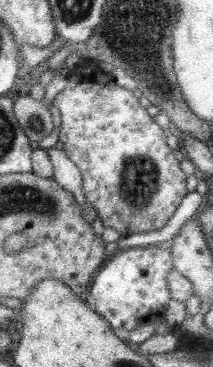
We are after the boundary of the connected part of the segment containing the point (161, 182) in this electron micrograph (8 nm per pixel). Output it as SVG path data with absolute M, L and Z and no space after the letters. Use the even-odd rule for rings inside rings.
M79 67L75 68L71 72L66 86L58 92L52 99L52 104L60 113L60 125L59 125L59 142L62 143L64 154L77 166L81 176L81 191L84 195L84 200L89 207L92 207L96 211L96 215L99 217L103 227L110 227L117 230L120 235L132 234L132 233L145 233L146 231L157 231L161 229L169 221L169 218L173 215L173 211L179 202L181 197L186 194L185 191L185 175L183 171L179 169L179 163L177 159L171 155L171 149L165 145L165 135L163 131L159 129L159 125L153 123L153 119L145 113L143 107L137 105L137 99L129 93L129 91L123 91L120 86L114 84L113 81L95 81L87 76L82 76L79 71L83 71Z

